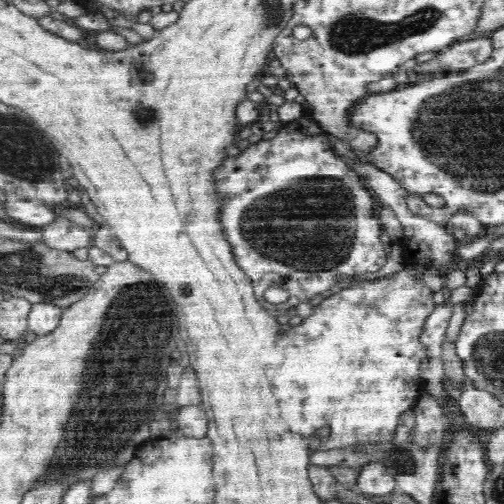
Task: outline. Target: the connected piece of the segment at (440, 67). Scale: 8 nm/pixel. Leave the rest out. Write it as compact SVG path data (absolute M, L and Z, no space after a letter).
M490 35L466 38L437 52L437 55L433 59L427 62L416 63L411 70L419 74L420 80L443 76L449 72L458 73L468 70L468 68L472 68L472 66L476 66L476 64L486 62L486 60L492 56L492 50L493 44Z

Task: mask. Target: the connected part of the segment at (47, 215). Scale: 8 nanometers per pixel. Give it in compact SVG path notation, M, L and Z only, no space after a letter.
M8 199L3 204L6 214L21 226L43 227L50 224L56 213L42 201L28 199Z

